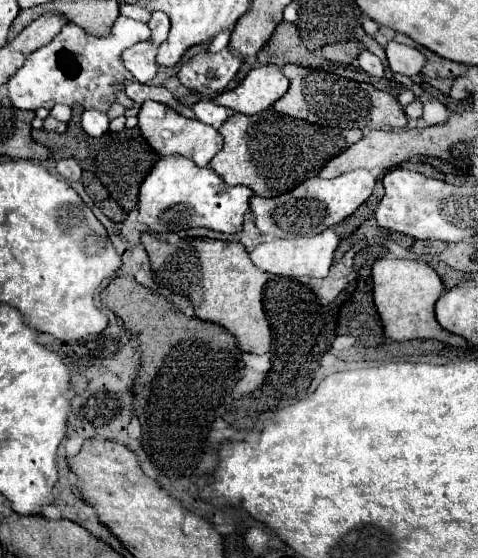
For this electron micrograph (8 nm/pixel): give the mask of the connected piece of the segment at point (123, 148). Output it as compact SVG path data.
M73 108L73 118L69 122L67 132L55 134L55 132L47 132L47 130L31 130L31 136L35 142L41 142L43 146L51 148L53 160L65 158L65 152L71 148L71 156L77 162L87 162L87 164L93 162L91 170L103 182L103 186L109 190L111 198L115 198L123 206L125 212L131 212L133 208L137 208L139 186L145 180L145 176L151 172L155 162L159 160L155 150L151 150L147 140L141 136L139 128L125 128L121 132L107 132L99 140L89 136L81 128L81 108Z

